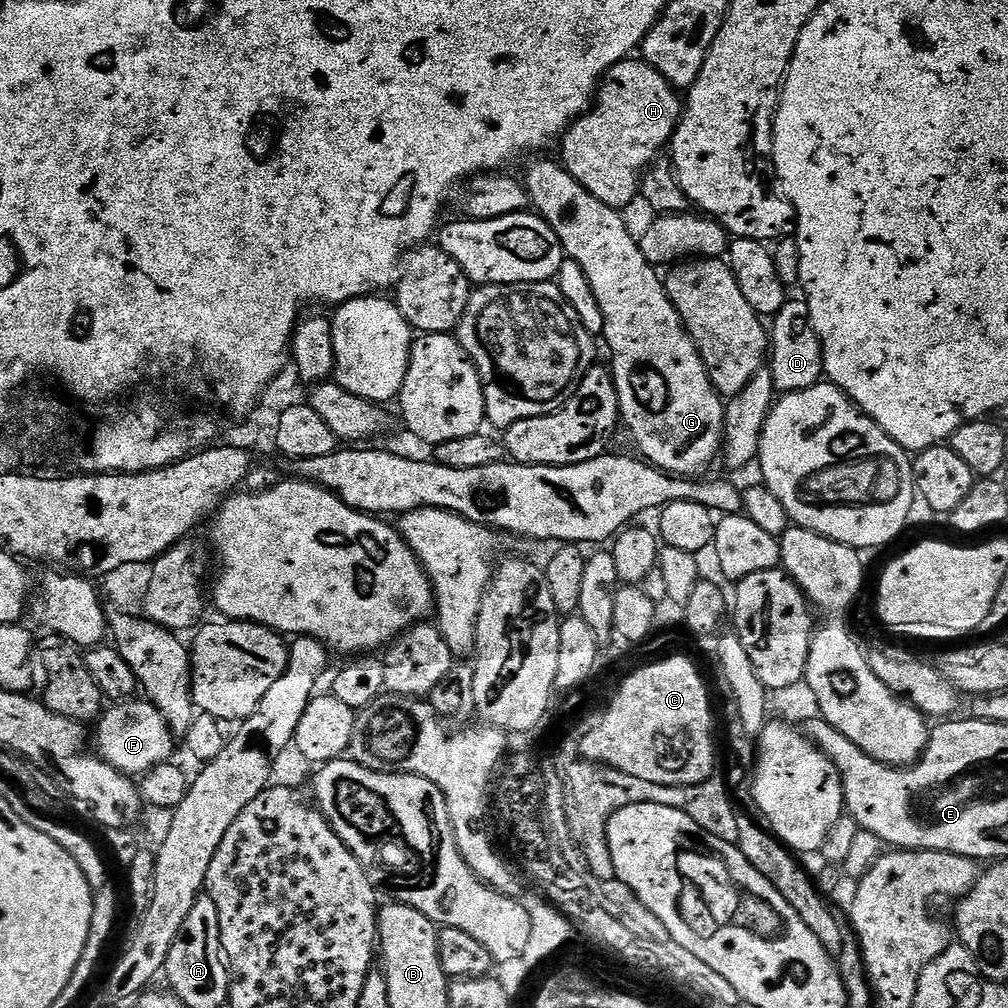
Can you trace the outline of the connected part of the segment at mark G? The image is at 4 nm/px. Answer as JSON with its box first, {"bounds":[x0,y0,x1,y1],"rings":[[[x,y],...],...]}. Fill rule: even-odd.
{"bounds":[522,158,724,478],"rings":[[[536,158],[532,165],[525,170],[522,175],[522,183],[524,189],[528,191],[528,198],[531,207],[542,217],[547,224],[552,227],[554,234],[558,234],[558,242],[562,242],[564,247],[564,255],[569,260],[578,262],[578,266],[582,266],[582,274],[586,274],[586,278],[590,281],[590,286],[594,290],[594,298],[598,298],[598,306],[602,306],[602,318],[604,319],[604,335],[603,339],[608,340],[608,348],[612,351],[612,364],[610,363],[610,371],[612,380],[616,384],[616,393],[620,399],[620,415],[622,417],[623,427],[628,427],[628,432],[632,435],[634,443],[640,447],[639,455],[643,457],[652,467],[661,470],[663,473],[671,474],[674,477],[700,478],[703,477],[704,471],[711,466],[712,463],[717,463],[718,457],[722,452],[724,443],[724,405],[716,387],[712,385],[712,380],[708,377],[706,366],[700,357],[700,351],[696,348],[696,343],[690,338],[690,334],[684,328],[684,323],[680,321],[678,310],[670,302],[668,297],[668,289],[661,274],[650,262],[642,256],[640,242],[630,236],[626,226],[623,225],[621,213],[615,208],[606,206],[606,202],[598,202],[598,198],[594,198],[594,194],[590,194],[581,184],[572,177],[563,163],[552,160],[540,160],[544,158]]]}

